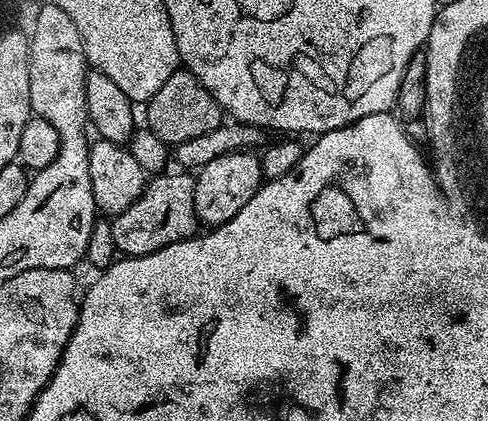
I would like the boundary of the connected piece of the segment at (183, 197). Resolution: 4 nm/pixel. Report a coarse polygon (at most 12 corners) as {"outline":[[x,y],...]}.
{"outline":[[156,175],[113,217],[116,253],[153,254],[200,231],[195,176]]}

